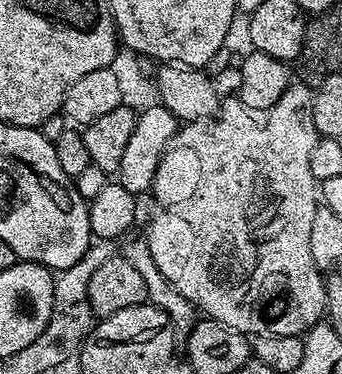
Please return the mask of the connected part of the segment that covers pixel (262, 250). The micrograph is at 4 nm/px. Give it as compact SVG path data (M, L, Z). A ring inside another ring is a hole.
M300 81L290 82L289 87L271 105L271 109L251 109L243 105L240 97L233 97L220 104L216 116L200 123L187 123L178 126L171 137L163 157L159 161L159 169L155 173L151 198L157 202L153 211L153 220L149 223L147 242L151 257L155 257L155 265L159 265L159 273L171 281L183 297L192 303L202 316L223 321L223 325L231 325L231 329L239 329L245 335L256 337L259 335L299 335L304 336L316 323L322 322L326 314L325 281L323 271L317 267L311 257L311 221L319 206L319 183L311 173L311 149L315 149L319 138L315 129L313 116L314 88Z

